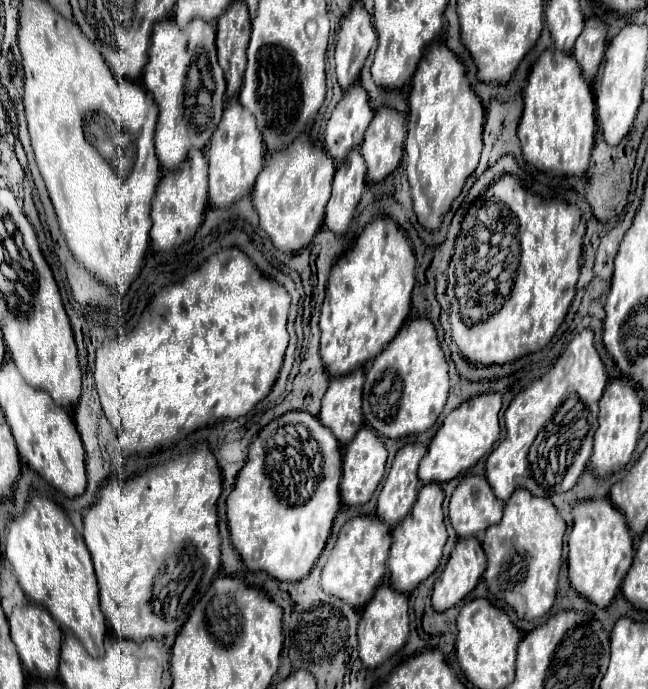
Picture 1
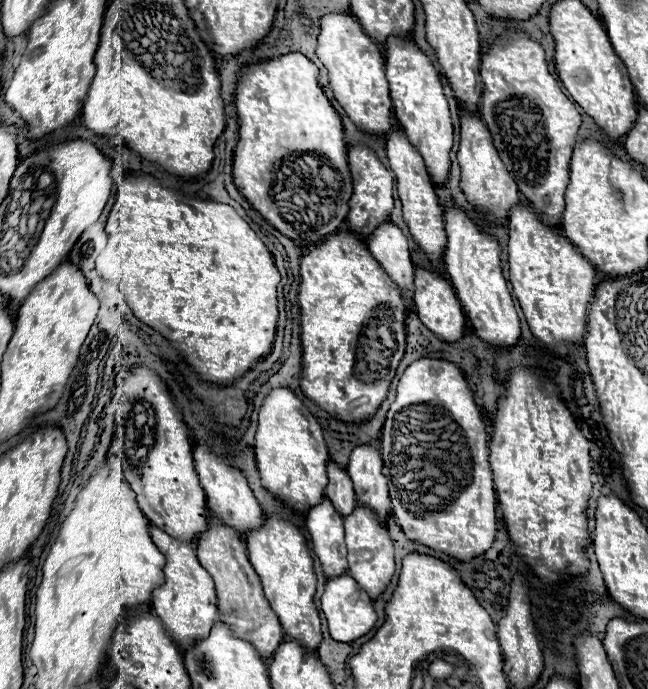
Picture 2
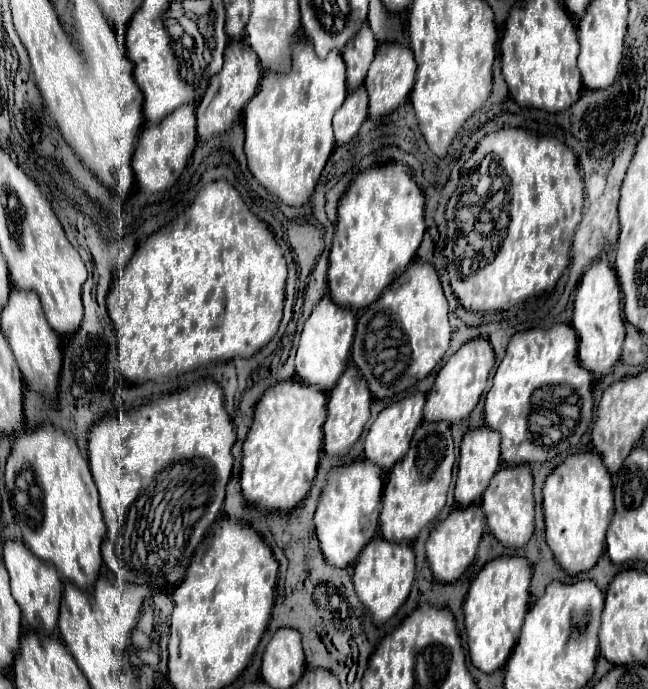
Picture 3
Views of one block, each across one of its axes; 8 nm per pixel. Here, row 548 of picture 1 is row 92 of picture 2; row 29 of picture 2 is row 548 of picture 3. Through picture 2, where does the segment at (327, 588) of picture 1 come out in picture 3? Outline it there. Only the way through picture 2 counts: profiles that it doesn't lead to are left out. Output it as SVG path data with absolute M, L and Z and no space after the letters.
M354 460L350 464L336 466L328 472L326 486L320 494L314 524L316 524L316 534L320 540L320 550L324 554L324 560L332 566L344 568L352 566L360 554L360 550L378 534L378 516L380 516L380 502L382 502L382 470L372 464L370 460Z

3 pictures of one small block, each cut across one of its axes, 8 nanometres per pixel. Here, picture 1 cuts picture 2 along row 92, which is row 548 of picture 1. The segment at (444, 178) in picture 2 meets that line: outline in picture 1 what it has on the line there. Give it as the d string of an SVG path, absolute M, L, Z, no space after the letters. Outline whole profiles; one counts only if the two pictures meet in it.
M426 484L418 492L418 500L412 508L412 512L392 530L392 548L388 556L388 574L390 584L398 592L412 592L420 582L424 582L428 576L436 572L442 560L442 550L446 544L446 526L444 526L444 514L442 514L442 488L438 484Z

